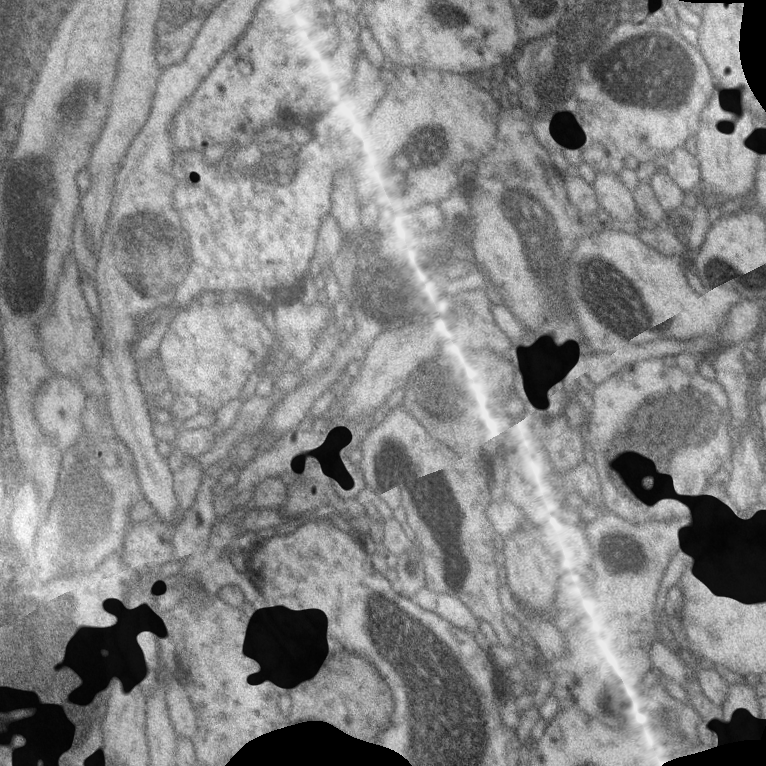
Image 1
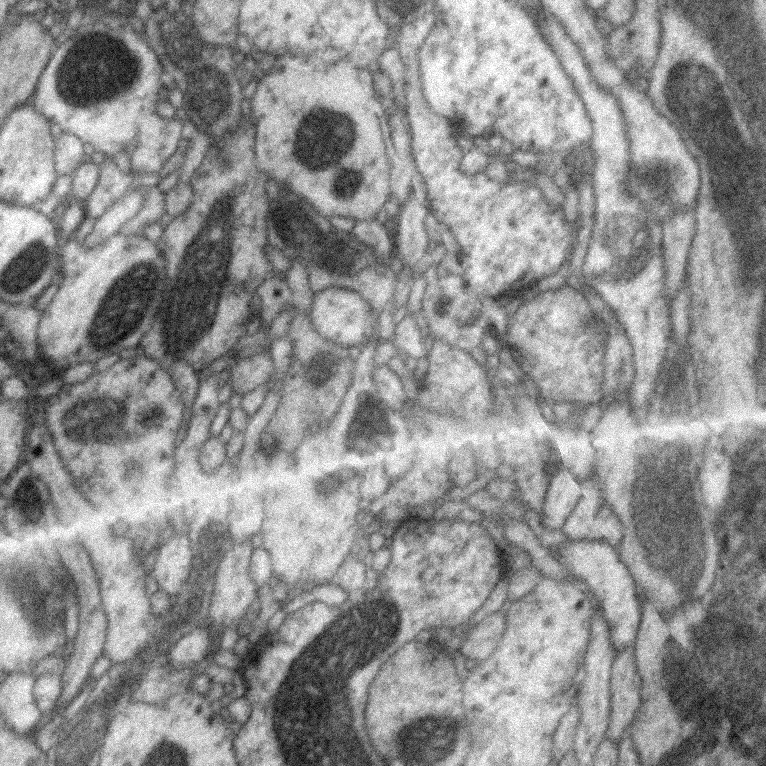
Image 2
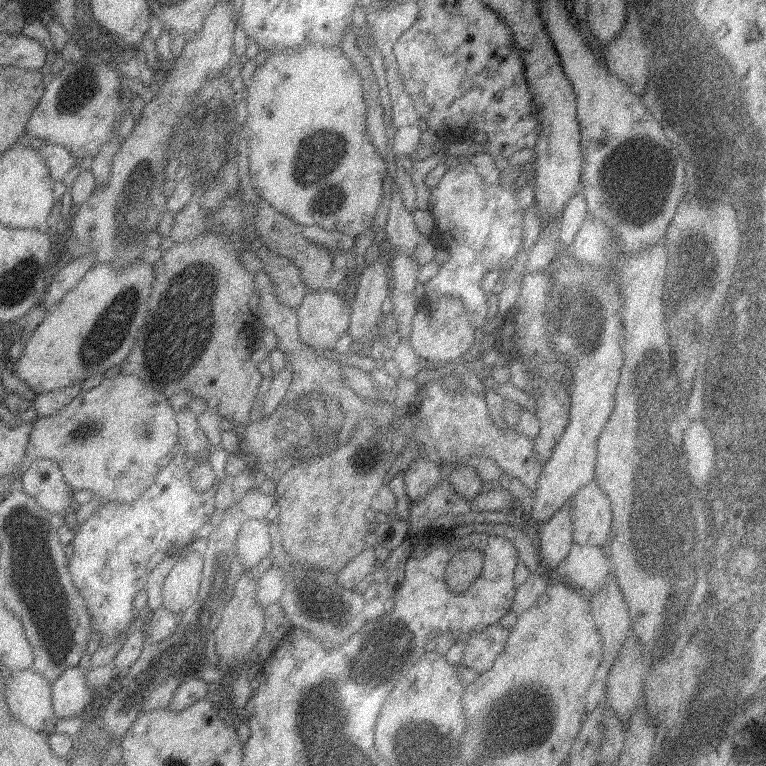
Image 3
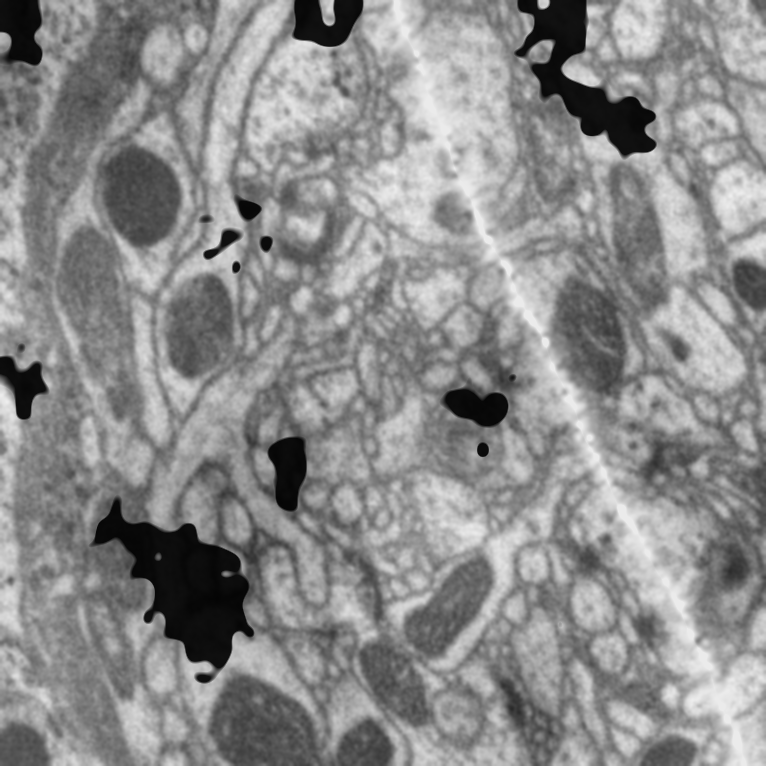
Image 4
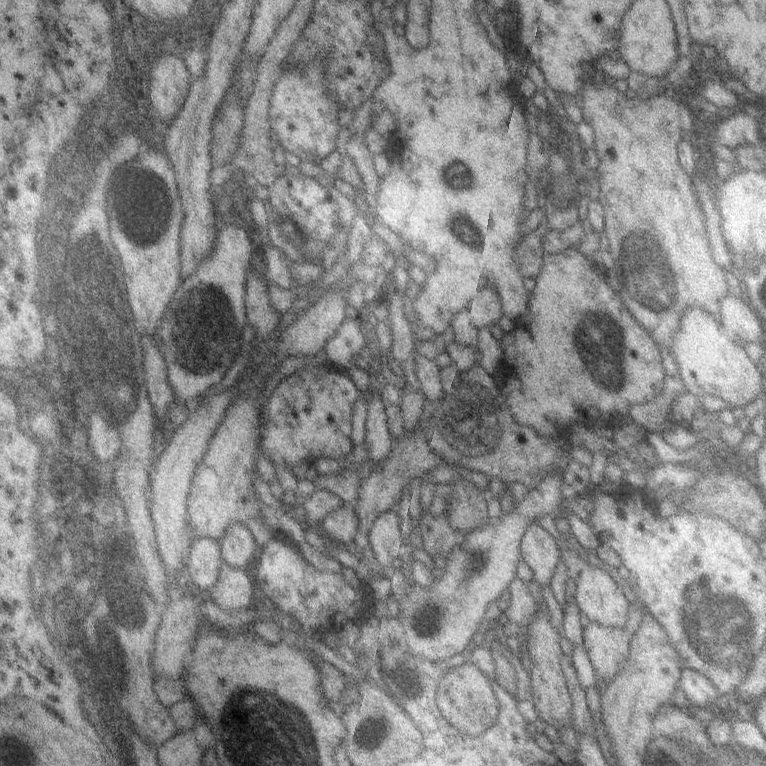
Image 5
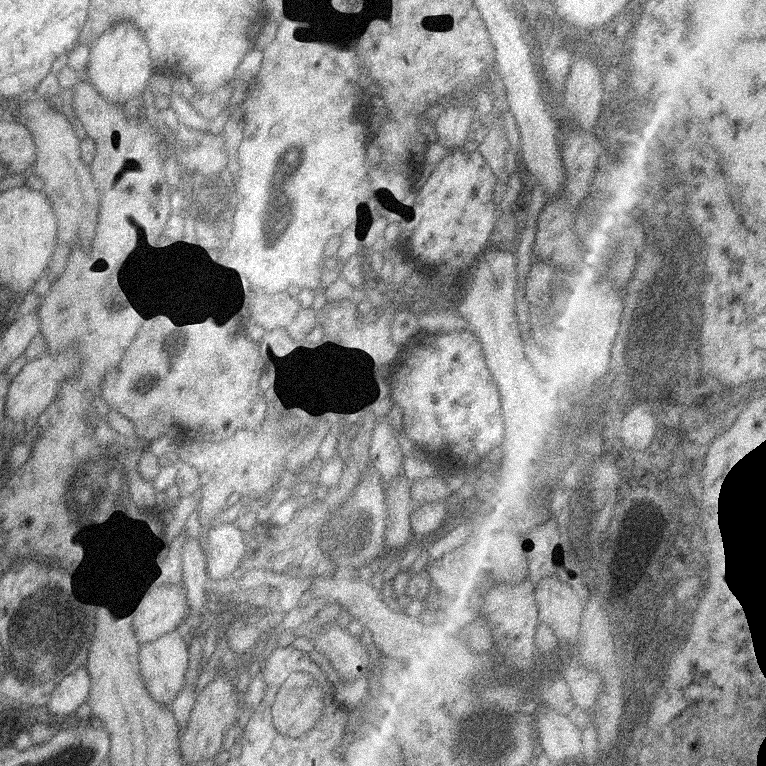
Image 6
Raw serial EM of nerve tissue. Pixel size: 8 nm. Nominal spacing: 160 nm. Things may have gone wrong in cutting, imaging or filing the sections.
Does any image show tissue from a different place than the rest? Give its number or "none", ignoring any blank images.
none

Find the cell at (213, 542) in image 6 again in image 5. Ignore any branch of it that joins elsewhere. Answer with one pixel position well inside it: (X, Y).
(540, 549)

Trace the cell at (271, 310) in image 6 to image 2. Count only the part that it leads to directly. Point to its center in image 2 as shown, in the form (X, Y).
(340, 315)

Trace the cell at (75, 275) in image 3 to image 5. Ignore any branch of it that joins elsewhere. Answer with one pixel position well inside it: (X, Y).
(739, 318)

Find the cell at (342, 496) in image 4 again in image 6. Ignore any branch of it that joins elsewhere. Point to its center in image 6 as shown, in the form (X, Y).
(424, 521)

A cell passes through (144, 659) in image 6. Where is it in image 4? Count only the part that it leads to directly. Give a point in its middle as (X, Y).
(612, 654)

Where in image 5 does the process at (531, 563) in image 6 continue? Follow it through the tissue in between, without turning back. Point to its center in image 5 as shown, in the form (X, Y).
(205, 561)

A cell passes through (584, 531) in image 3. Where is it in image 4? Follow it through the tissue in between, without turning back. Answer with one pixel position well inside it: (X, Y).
(200, 512)

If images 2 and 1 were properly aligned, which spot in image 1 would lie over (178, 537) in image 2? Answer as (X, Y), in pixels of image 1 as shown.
(572, 534)

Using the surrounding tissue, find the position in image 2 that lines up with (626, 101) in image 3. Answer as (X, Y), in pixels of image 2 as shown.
(642, 109)

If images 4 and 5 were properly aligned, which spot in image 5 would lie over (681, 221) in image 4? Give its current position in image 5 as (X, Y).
(688, 217)

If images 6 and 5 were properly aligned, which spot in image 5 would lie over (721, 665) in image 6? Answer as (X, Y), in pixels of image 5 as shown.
(37, 667)

